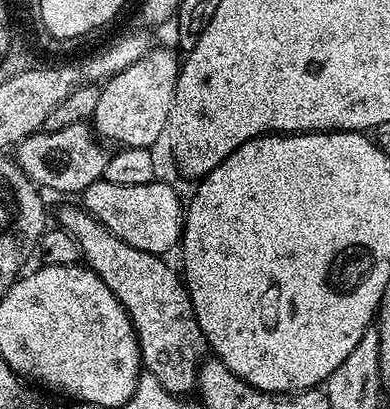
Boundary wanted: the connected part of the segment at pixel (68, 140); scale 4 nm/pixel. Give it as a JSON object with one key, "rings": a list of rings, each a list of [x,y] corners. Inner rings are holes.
{"rings":[[[80,122],[53,133],[38,131],[29,135],[16,148],[16,162],[27,178],[40,188],[52,187],[55,191],[81,193],[89,185],[103,179],[108,161],[108,156],[91,139],[86,127],[86,124]]]}

